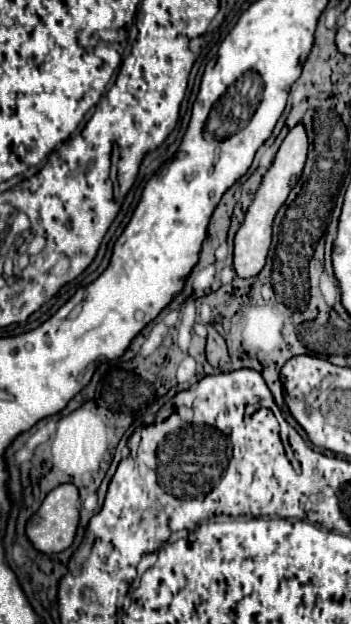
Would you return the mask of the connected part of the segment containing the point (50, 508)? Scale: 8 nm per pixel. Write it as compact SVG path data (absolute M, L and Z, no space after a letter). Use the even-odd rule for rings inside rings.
M59 485L45 497L39 511L27 523L27 537L31 539L33 547L41 553L61 553L73 545L77 527L79 527L79 489L75 485Z

